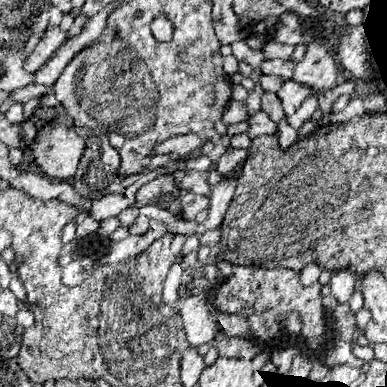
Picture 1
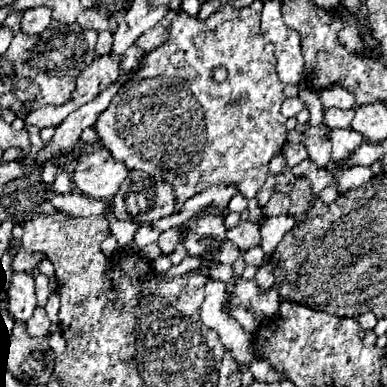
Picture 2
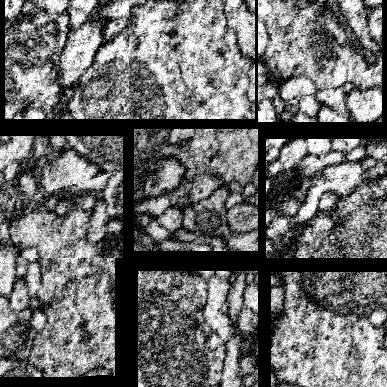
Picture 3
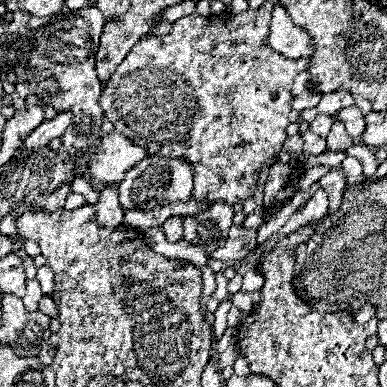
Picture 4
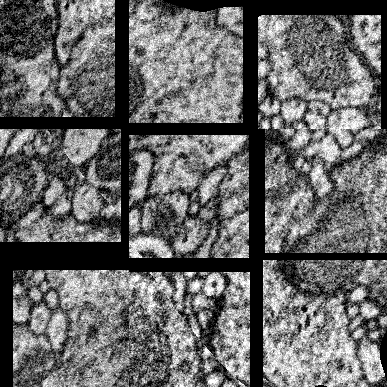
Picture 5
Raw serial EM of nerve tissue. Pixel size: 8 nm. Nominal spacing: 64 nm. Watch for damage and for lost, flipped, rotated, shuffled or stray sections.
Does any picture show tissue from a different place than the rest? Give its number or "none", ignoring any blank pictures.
none

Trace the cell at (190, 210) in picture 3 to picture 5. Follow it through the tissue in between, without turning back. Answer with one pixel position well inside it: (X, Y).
(165, 217)

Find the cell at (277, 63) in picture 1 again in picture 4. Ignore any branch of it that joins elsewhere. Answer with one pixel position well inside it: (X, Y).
(352, 119)

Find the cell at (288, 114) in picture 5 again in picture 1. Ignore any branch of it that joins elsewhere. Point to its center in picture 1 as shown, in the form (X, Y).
(274, 50)

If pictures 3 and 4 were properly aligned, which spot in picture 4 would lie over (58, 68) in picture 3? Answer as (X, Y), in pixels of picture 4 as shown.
(91, 68)

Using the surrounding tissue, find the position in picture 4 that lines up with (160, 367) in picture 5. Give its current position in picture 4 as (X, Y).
(172, 351)

